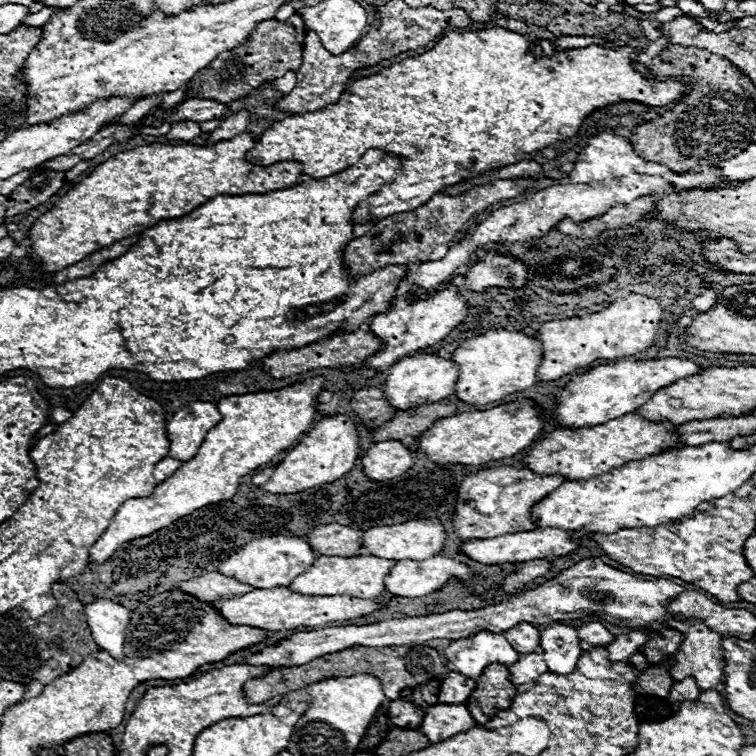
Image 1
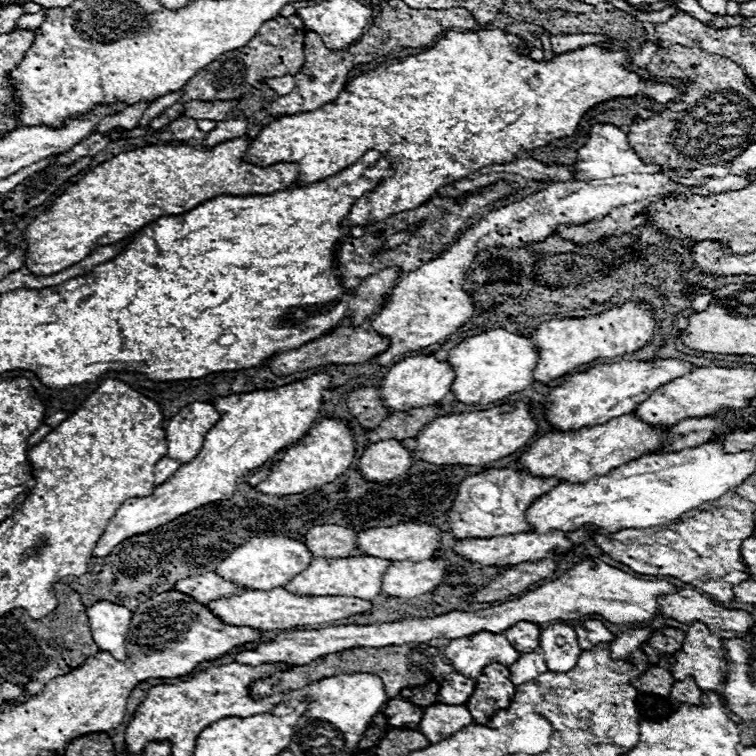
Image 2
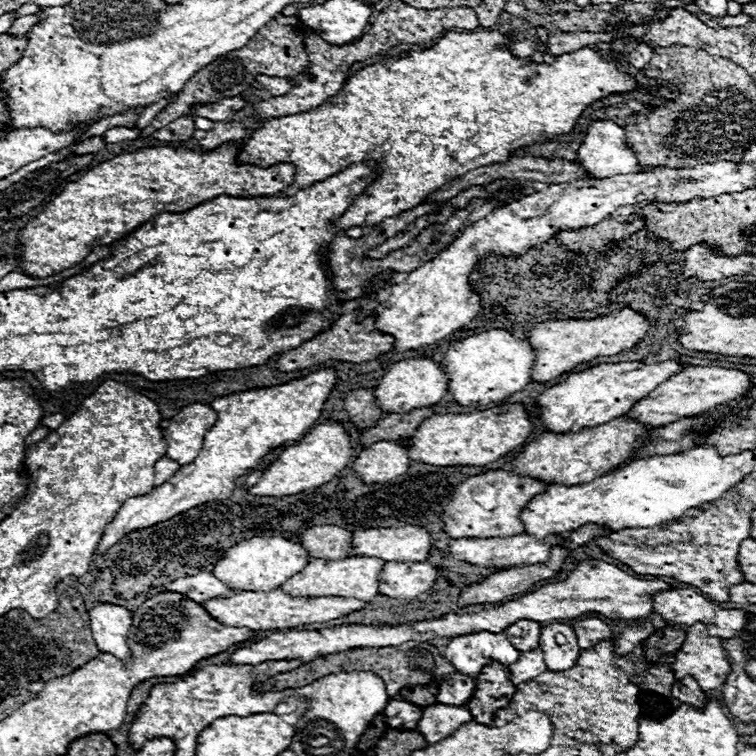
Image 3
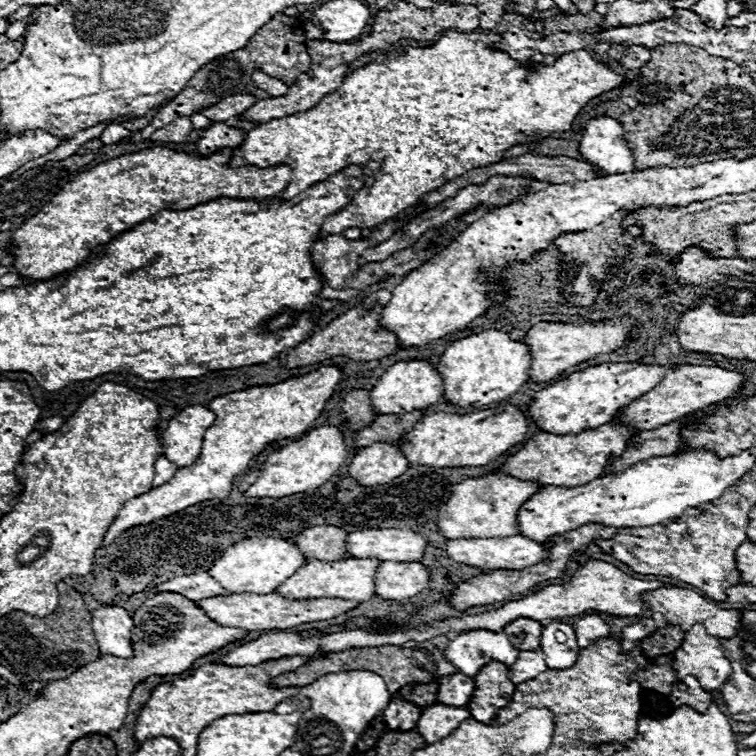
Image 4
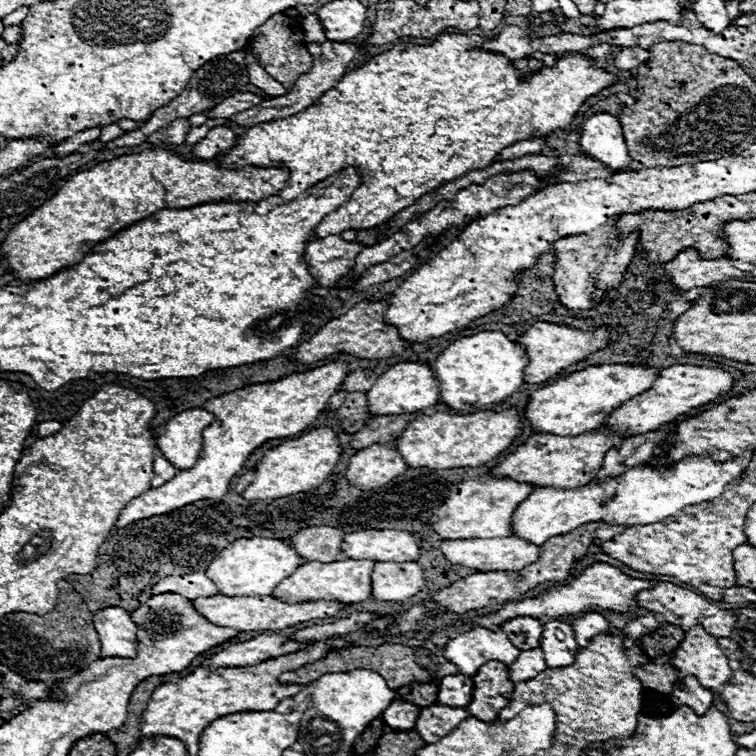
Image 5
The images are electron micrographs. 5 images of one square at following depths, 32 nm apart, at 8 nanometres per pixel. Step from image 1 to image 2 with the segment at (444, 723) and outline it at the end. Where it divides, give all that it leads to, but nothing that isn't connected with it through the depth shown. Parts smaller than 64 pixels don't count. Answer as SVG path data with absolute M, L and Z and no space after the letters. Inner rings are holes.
M434 704L432 708L424 708L418 730L428 738L428 742L440 742L472 722L474 720L466 706Z

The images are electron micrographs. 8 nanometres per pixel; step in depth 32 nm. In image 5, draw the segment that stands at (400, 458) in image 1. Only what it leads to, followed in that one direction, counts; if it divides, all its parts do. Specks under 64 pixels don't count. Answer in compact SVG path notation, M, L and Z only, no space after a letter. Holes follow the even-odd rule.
M372 444L370 448L358 450L350 458L344 476L354 488L372 490L388 484L390 480L400 476L404 470L406 470L404 460L400 460L400 456L392 452L392 448Z

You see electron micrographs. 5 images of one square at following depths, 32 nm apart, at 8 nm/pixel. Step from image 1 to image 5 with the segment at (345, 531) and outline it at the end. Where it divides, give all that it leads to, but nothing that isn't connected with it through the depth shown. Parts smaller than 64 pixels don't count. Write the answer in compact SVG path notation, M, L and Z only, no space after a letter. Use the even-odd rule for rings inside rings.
M312 526L302 528L300 532L294 532L288 542L296 552L302 556L304 562L334 562L344 560L344 554L340 552L344 534L330 526Z

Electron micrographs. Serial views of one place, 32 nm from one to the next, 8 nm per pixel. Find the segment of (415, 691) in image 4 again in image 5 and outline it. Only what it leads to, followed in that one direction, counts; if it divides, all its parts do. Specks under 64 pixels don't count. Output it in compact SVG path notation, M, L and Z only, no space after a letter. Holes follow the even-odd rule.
M406 684L406 686L398 688L396 692L398 692L398 698L408 700L416 706L430 706L436 702L438 686L434 686L434 684Z

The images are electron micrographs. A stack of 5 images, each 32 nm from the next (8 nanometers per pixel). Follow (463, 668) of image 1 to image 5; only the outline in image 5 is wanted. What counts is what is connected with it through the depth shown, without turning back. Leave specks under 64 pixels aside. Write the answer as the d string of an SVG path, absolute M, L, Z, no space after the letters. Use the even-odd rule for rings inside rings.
M480 626L458 634L444 646L444 656L452 660L466 676L474 676L478 668L488 660L512 664L518 652L520 650L508 640L508 636L502 630L492 632Z

